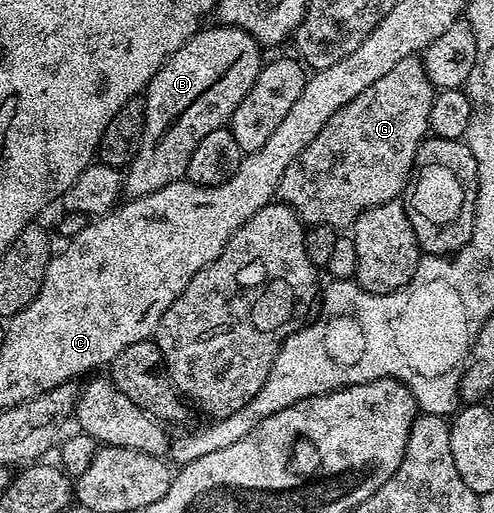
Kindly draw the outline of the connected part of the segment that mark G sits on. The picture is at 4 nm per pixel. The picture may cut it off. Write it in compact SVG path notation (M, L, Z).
M404 57L380 81L352 97L316 133L316 141L284 169L277 198L289 205L303 224L335 229L349 228L360 213L376 205L395 202L409 184L414 158L430 130L435 94L421 58Z

